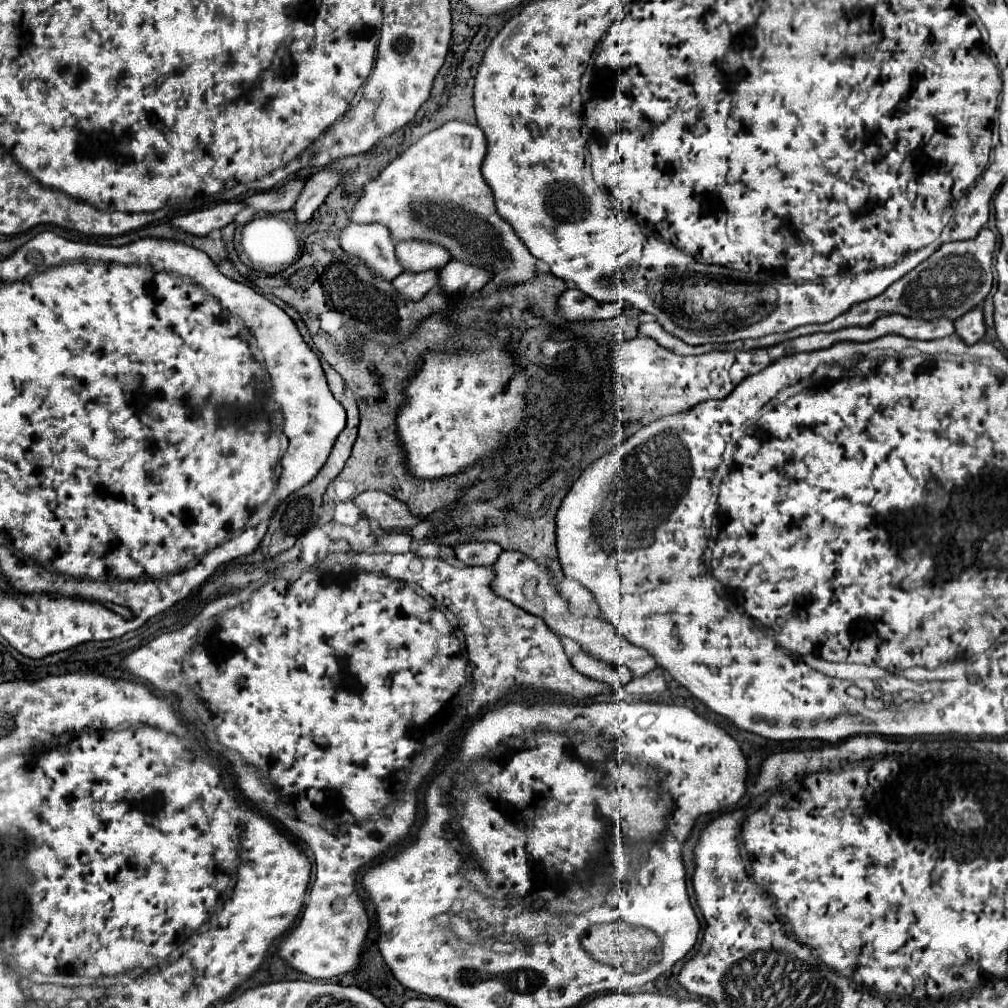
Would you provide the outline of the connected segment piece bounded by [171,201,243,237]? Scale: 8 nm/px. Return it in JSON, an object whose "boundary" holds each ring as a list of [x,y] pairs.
{"boundary":[[[229,201],[229,203],[217,203],[213,207],[201,209],[201,211],[193,211],[187,215],[179,215],[175,219],[171,219],[171,225],[179,231],[185,231],[189,235],[197,235],[197,237],[205,237],[209,235],[213,229],[223,229],[225,225],[229,225],[235,215],[243,209],[241,201]]]}

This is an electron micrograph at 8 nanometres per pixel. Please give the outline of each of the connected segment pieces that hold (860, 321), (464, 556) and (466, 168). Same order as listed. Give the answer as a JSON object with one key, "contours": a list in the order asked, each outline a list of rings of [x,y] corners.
{"contours":[[[[985,227],[979,231],[975,239],[969,241],[953,241],[941,245],[925,263],[915,267],[905,279],[899,279],[893,283],[893,287],[887,287],[885,293],[853,305],[845,315],[839,315],[837,319],[825,323],[825,325],[805,325],[797,327],[789,333],[775,333],[775,335],[765,335],[761,339],[747,339],[747,341],[735,341],[735,343],[725,343],[725,347],[731,347],[733,351],[745,351],[745,349],[759,349],[759,347],[771,347],[801,335],[817,333],[817,331],[837,331],[843,327],[867,327],[875,319],[883,315],[903,315],[903,317],[915,317],[923,321],[933,321],[939,317],[945,319],[959,319],[967,311],[979,307],[983,299],[989,295],[991,285],[993,285],[993,273],[991,273],[991,259],[993,259],[993,249],[995,249],[995,235]]],[[[471,541],[455,545],[455,557],[465,565],[491,567],[503,549],[493,541]]],[[[447,121],[445,125],[433,129],[419,141],[415,141],[407,151],[403,151],[395,161],[391,161],[377,179],[363,187],[357,203],[353,205],[351,223],[381,223],[389,229],[393,241],[427,241],[445,247],[451,259],[465,261],[491,271],[491,277],[503,285],[527,283],[537,275],[537,259],[527,251],[521,239],[515,235],[513,227],[501,219],[495,211],[491,187],[481,175],[481,163],[487,153],[487,139],[477,125],[463,121]]]]}

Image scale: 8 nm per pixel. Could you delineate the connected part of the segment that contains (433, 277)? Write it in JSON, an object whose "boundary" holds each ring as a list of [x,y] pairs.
{"boundary":[[[423,271],[423,273],[401,273],[397,279],[393,279],[393,287],[397,295],[401,295],[405,301],[419,301],[423,299],[429,289],[433,289],[439,283],[437,271]]]}

